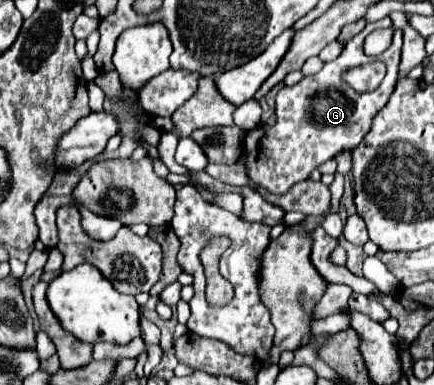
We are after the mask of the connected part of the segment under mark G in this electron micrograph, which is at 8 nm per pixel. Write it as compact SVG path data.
M383 18L379 22L367 24L361 34L351 38L341 56L335 58L333 62L325 64L321 72L315 76L303 78L295 86L285 86L277 94L277 124L275 126L259 126L257 128L257 138L255 130L251 130L245 136L245 156L247 156L247 168L251 168L251 178L259 180L261 186L275 194L287 192L295 182L305 180L319 164L325 160L331 160L335 154L343 150L353 150L359 146L363 136L371 128L373 116L387 104L395 82L397 82L397 66L399 66L399 56L401 56L401 44L403 44L403 30L397 30L393 36L391 46L377 56L377 60L385 62L387 66L387 76L381 82L381 86L373 92L355 92L345 80L343 72L361 66L369 62L369 56L363 54L363 40L369 32L377 28L389 28L391 20Z

